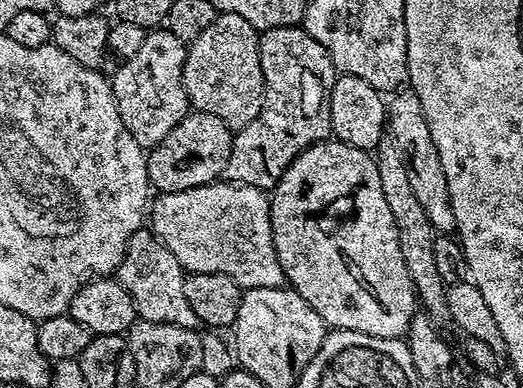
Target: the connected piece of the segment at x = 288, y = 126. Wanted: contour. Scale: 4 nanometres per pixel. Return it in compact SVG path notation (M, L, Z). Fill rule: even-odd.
M300 25L263 32L260 60L264 104L250 125L233 134L230 161L226 161L223 178L229 183L271 189L305 149L325 142L332 135L330 93L338 72L326 49L322 49L322 45L318 45Z

